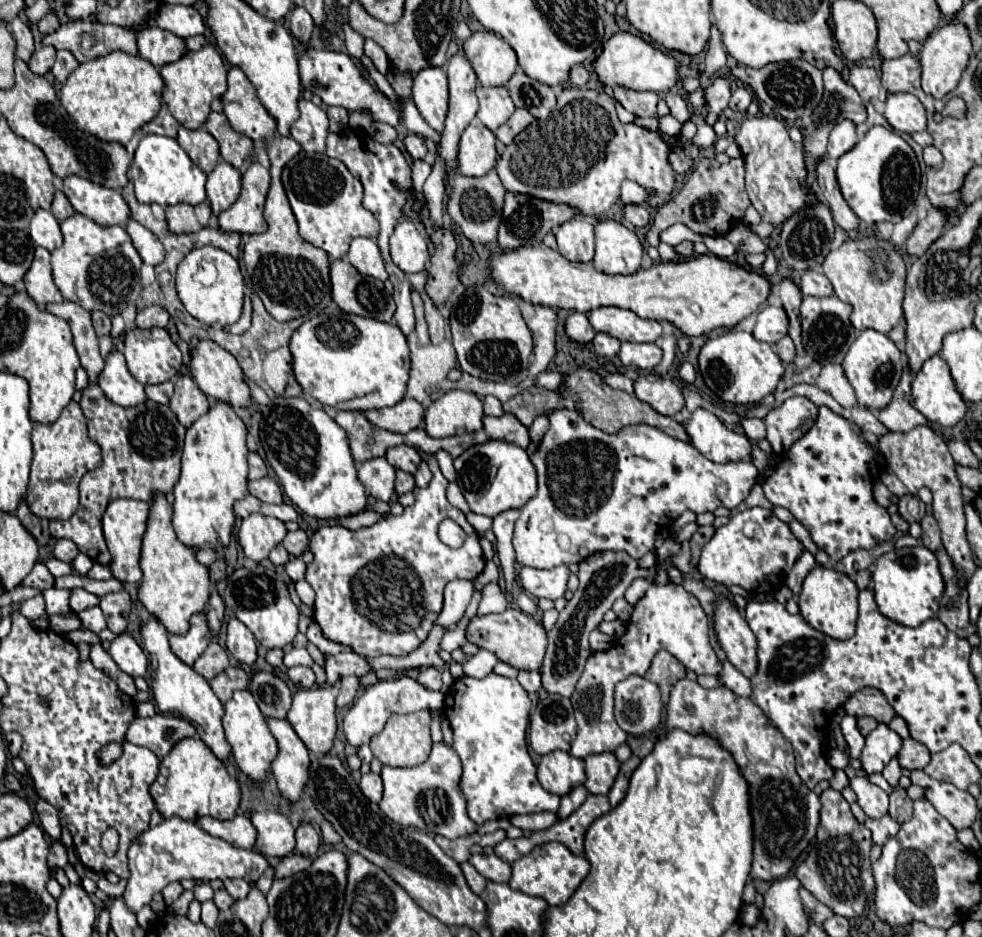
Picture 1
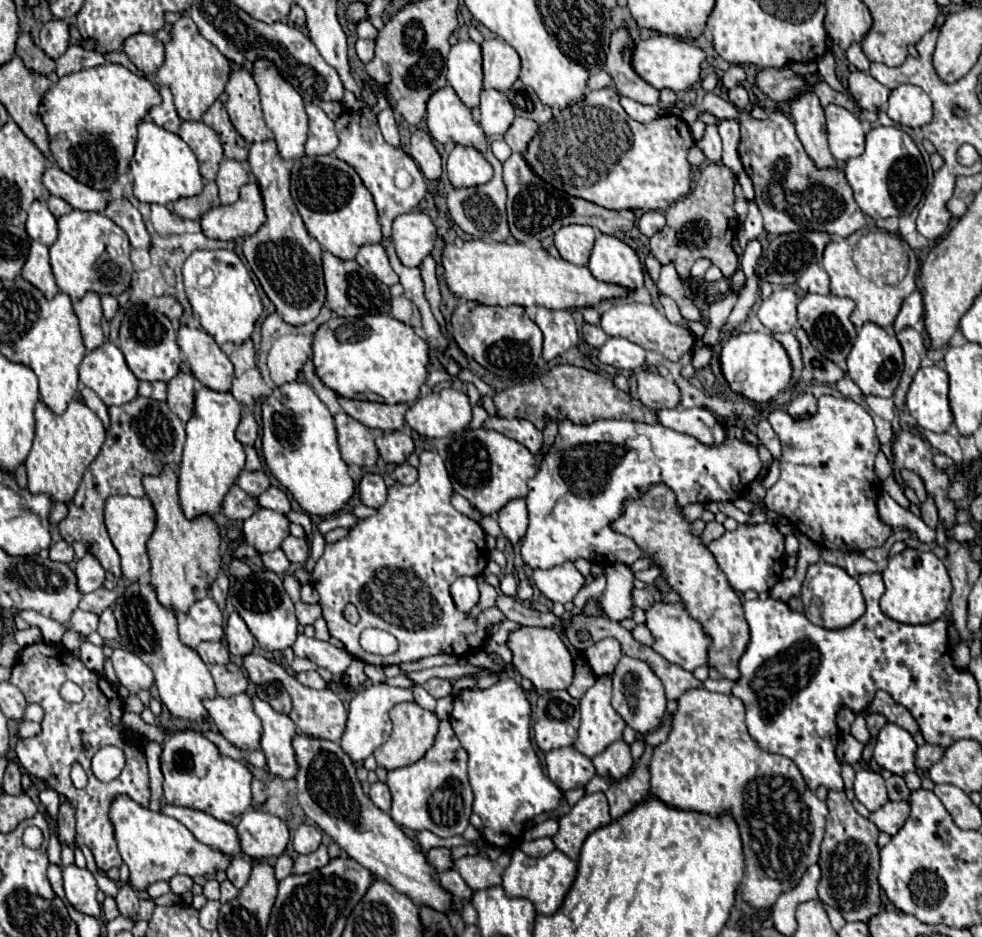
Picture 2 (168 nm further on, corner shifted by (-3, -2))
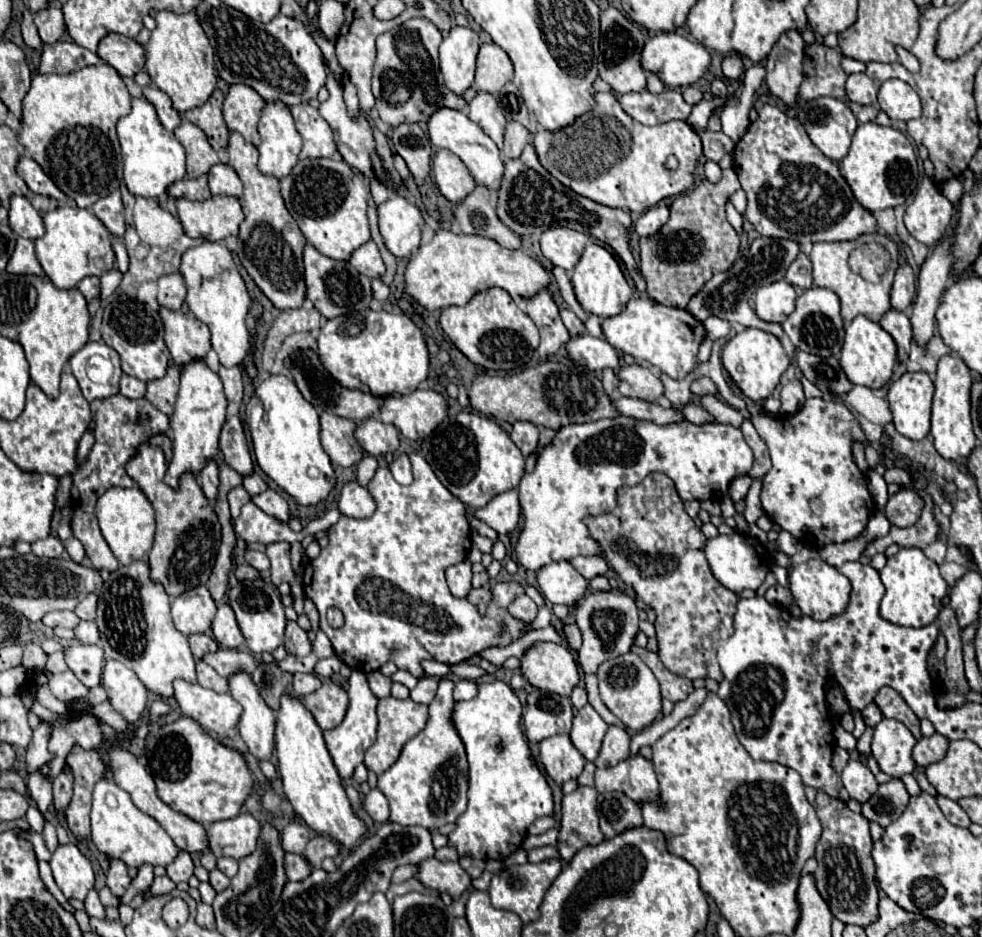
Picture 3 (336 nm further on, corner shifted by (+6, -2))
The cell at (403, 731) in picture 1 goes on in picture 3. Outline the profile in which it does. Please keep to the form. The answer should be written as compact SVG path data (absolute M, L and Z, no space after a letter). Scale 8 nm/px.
M393 696L381 698L377 706L377 716L379 716L379 728L377 728L377 740L375 744L365 752L365 766L373 770L375 774L385 772L389 766L393 766L403 750L403 746L417 736L423 726L427 724L427 704L417 704L413 700L397 700Z

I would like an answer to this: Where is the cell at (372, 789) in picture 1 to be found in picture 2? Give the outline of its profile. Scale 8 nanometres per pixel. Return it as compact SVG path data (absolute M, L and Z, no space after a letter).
M376 782L370 786L370 800L382 810L382 812L390 812L390 806L392 806L392 796L390 796L390 790L386 784L382 782Z

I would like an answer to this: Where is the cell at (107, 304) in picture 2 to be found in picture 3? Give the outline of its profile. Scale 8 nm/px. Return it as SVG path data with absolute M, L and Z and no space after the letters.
M115 268L115 270L111 270L111 272L105 272L103 276L101 276L101 300L105 300L105 298L109 298L113 292L115 292L115 288L121 284L121 278L123 278L123 274Z

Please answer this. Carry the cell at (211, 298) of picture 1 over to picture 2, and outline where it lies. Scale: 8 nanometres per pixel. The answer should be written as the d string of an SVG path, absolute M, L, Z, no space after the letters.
M194 250L182 266L182 276L194 316L218 344L244 344L252 336L254 324L262 314L262 302L244 262L234 250Z

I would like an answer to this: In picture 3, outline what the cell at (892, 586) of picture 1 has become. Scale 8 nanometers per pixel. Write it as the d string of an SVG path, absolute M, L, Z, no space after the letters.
M901 548L895 556L887 560L879 576L887 590L881 600L881 616L887 622L897 626L921 628L937 620L937 614L941 610L941 598L947 594L949 586L941 578L937 564L929 560L919 548Z

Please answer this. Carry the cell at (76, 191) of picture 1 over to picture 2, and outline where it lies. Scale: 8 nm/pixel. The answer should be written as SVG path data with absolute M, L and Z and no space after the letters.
M48 164L42 174L42 184L52 196L66 200L76 210L102 212L108 204L108 194L100 194L90 186L76 182L70 174L64 174L56 164Z

